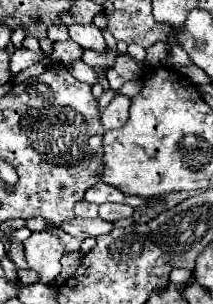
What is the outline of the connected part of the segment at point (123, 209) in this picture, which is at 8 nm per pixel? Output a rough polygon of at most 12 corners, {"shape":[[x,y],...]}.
{"shape":[[118,203],[100,205],[100,217],[104,221],[116,221],[132,217],[130,205]]}

